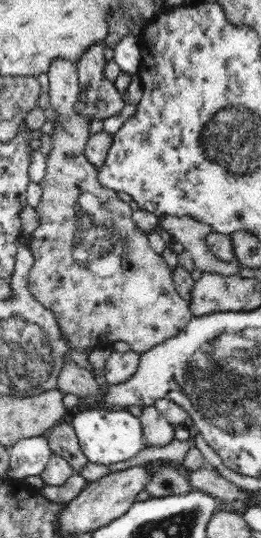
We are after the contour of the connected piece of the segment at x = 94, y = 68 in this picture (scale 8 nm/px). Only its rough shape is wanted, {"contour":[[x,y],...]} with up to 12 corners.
{"contour":[[104,42],[76,62],[75,112],[89,119],[119,113],[125,100],[103,76]]}

